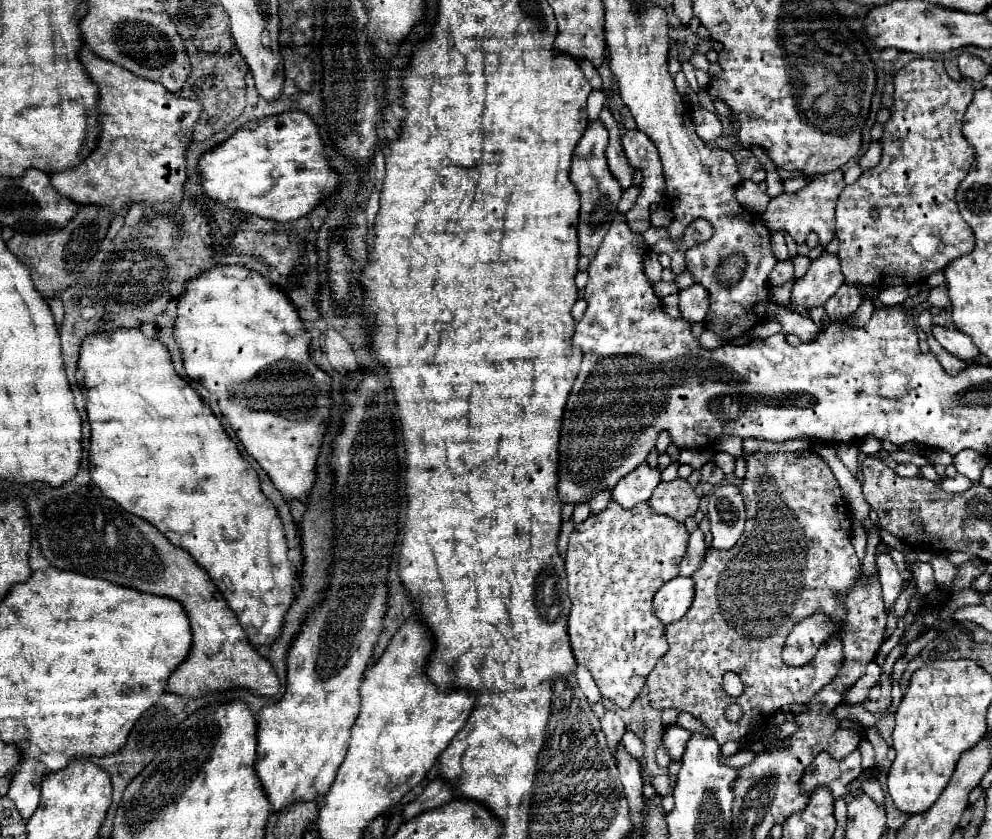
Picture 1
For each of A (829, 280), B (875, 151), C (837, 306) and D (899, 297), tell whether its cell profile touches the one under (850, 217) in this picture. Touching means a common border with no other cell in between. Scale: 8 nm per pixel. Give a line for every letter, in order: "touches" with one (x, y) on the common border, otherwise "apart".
A: touches (840, 268)
B: touches (880, 158)
C: touches (851, 285)
D: touches (894, 285)

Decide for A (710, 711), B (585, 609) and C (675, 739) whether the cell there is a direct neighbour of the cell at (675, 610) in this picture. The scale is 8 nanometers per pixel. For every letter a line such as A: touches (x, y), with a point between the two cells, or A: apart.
A: touches (691, 603)
B: touches (653, 597)
C: apart

